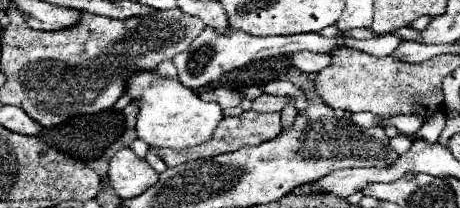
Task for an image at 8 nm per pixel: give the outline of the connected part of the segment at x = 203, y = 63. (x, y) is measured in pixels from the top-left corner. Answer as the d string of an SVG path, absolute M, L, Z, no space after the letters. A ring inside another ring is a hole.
M206 27L204 33L200 37L196 37L192 41L192 45L174 57L174 65L178 69L178 79L188 87L188 89L200 89L206 87L214 81L218 81L224 73L234 71L238 67L248 65L250 61L258 61L258 59L268 59L268 57L276 57L276 55L284 55L284 53L298 53L298 51L314 51L314 53L334 53L336 49L360 49L366 51L370 55L376 57L388 57L394 53L394 49L400 45L400 37L396 35L382 35L382 37L374 37L374 39L348 39L338 35L336 37L322 37L320 33L304 33L304 35L292 35L292 37L252 37L248 33L240 33L236 29L230 29L226 35L218 35L214 29Z

